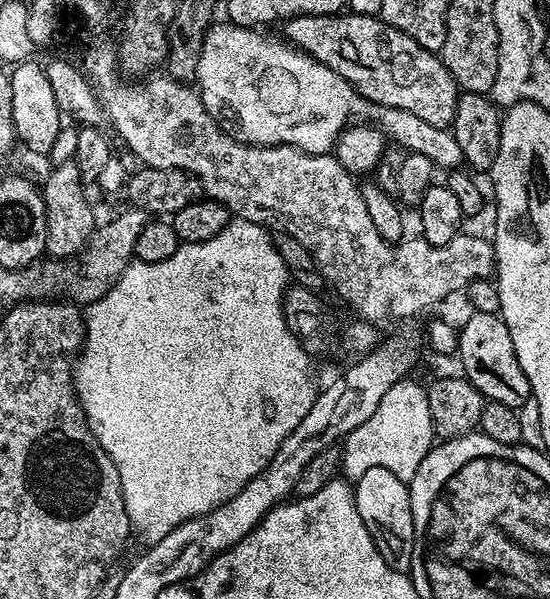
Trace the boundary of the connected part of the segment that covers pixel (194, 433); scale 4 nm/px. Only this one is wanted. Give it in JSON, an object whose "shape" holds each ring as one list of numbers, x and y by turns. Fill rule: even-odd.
{"shape":[[232,219,225,229,218,232,213,238,206,239,205,242,181,244,180,249,174,251,174,255,170,255,170,259,162,259,162,263,142,263,141,261,133,260,132,264,126,267,126,271,122,271,122,275,110,287,110,291,106,291,106,295,102,295,102,299,93,301,91,305,83,310,84,348,80,350,74,361,76,395,80,398,80,405,84,409,90,431,96,436,98,443,106,451,106,455,110,455,114,467,118,467,120,486,122,487,122,495,124,496,124,506,128,512,129,526,135,532,137,529,145,537,145,542,161,541,176,525,183,524,184,521,190,520,191,517,204,517,207,513,211,513,213,509,218,508,219,505,225,505,230,498,238,495,238,491,242,491,242,487,246,487,248,481,257,477,268,466,268,461,271,460,272,456,276,454,272,449,272,409,288,409,288,381,296,381,296,365,310,365,310,354,304,349,304,344,293,335,290,327,286,327,284,294,289,285,288,269,284,266,282,255,278,255,276,242,270,236,269,230,265,229,262,225,256,225,253,221]]}

